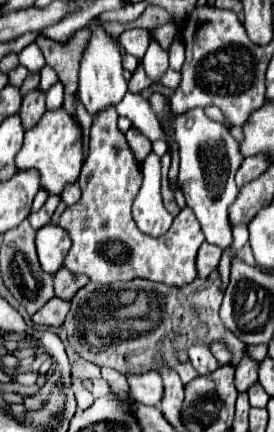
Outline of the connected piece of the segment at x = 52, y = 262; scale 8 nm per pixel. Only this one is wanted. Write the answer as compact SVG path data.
M49 224L37 232L35 246L37 246L41 270L47 274L55 274L63 266L71 242L63 230L57 230L53 224Z

